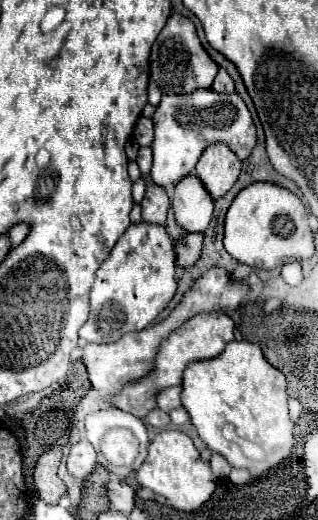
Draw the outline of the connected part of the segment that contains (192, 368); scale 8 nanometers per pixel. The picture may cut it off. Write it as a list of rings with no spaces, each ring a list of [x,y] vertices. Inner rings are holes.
[[[231,341],[217,357],[189,363],[181,403],[201,441],[269,441],[271,449],[293,445],[285,375],[267,363],[257,343]]]

